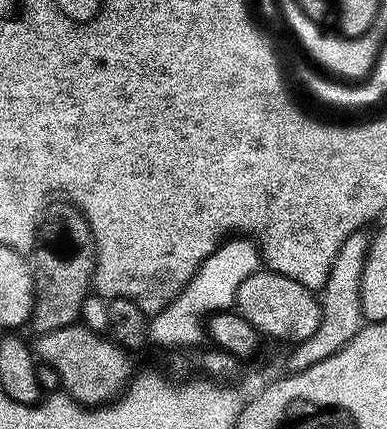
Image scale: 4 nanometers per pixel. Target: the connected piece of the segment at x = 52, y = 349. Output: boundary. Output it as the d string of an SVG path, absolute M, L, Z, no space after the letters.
M76 322L52 332L36 335L33 352L42 363L57 370L62 391L84 406L102 406L122 396L123 389L131 383L131 360L128 349L118 345L106 335L86 328Z

